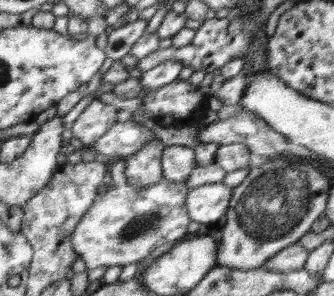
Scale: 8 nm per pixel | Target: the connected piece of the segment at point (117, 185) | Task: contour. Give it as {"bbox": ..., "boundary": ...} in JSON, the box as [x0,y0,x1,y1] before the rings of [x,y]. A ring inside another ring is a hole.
{"bbox":[71,157,192,270],"boundary":[[[122,157],[111,169],[111,178],[108,184],[112,185],[106,188],[104,194],[100,194],[97,200],[93,202],[93,206],[83,216],[75,228],[75,233],[71,236],[75,251],[82,255],[87,270],[99,268],[99,266],[124,267],[127,264],[133,264],[133,262],[140,264],[161,244],[175,242],[175,240],[183,238],[187,234],[189,222],[192,221],[186,209],[186,196],[190,193],[190,188],[185,183],[171,182],[162,176],[162,180],[157,184],[146,186],[145,189],[138,189],[127,182],[124,170],[125,160]]]}

